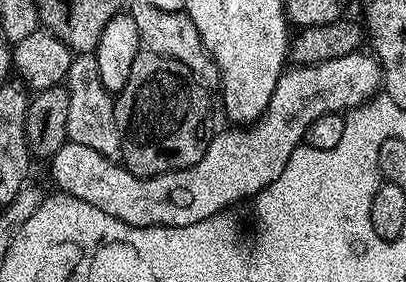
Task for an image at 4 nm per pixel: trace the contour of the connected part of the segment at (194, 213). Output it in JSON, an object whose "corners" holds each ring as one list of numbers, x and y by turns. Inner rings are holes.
{"corners":[[363,54,346,55,333,61,321,61,317,65,292,66,284,70,282,77,277,81,277,89,273,89,273,97,269,97,269,105,263,116,250,125,227,129,231,131,223,131,220,135,219,132,212,134,205,149,205,157,201,157,197,165,180,171,170,171,165,175,144,177,135,175,114,158,97,153,87,145,77,145,69,141,49,160,51,179,59,186,58,190,62,194,85,201,101,209,106,215,111,215,118,222,127,223,133,229,178,229,206,223,215,215,224,214,228,210,226,207,231,207,242,199,250,200,258,196,270,183,275,183,277,177,285,173,285,165,289,165,293,153,300,150,301,144,306,140,309,125,313,125,317,117,346,113,380,94,383,86,383,69,374,54]]}

